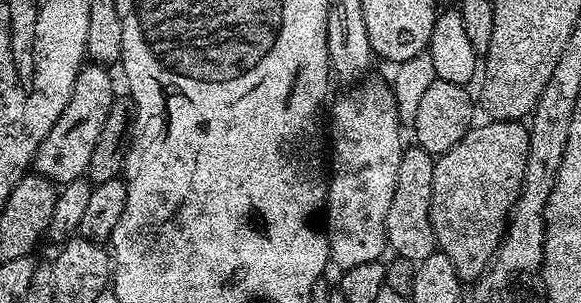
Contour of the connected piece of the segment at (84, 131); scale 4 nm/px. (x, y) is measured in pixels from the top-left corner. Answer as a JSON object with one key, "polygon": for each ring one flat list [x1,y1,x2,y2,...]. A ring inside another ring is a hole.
{"polygon":[[89,62,82,67,75,78,71,98,59,114,59,122,51,126,47,138,39,146,31,165,32,171,39,176,46,176,60,186,72,180,82,179,89,171,91,153,95,142,99,142,99,133,107,122,107,113,111,111,111,102,115,98,113,80,109,77,110,69,96,62]]}

